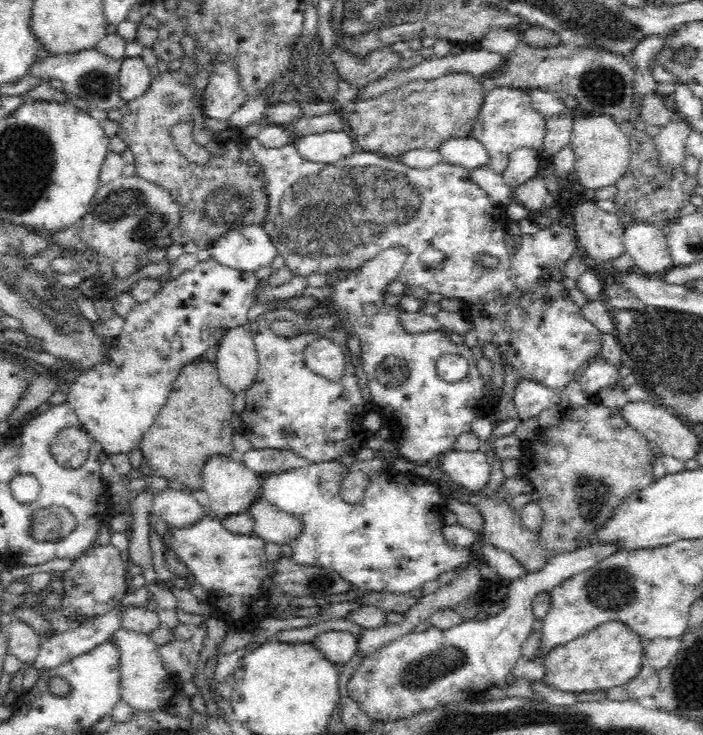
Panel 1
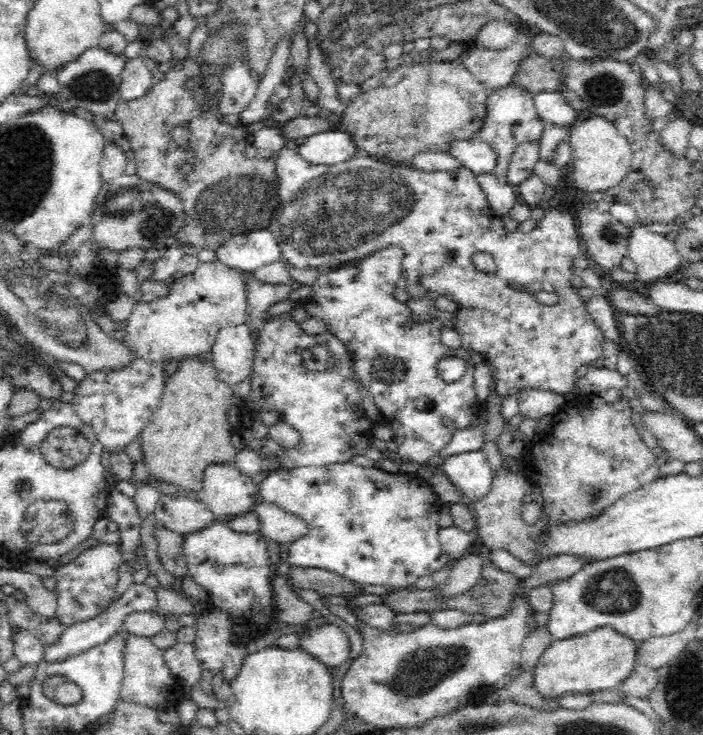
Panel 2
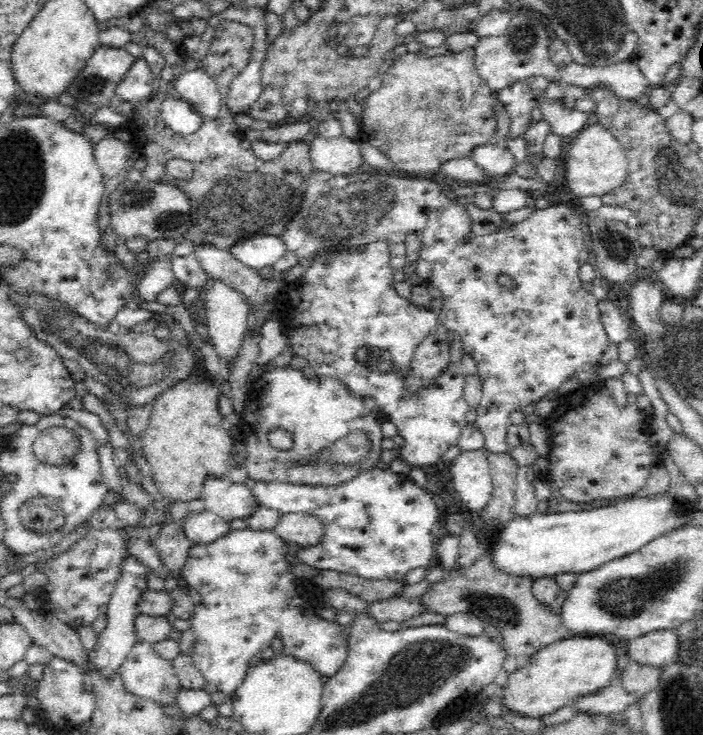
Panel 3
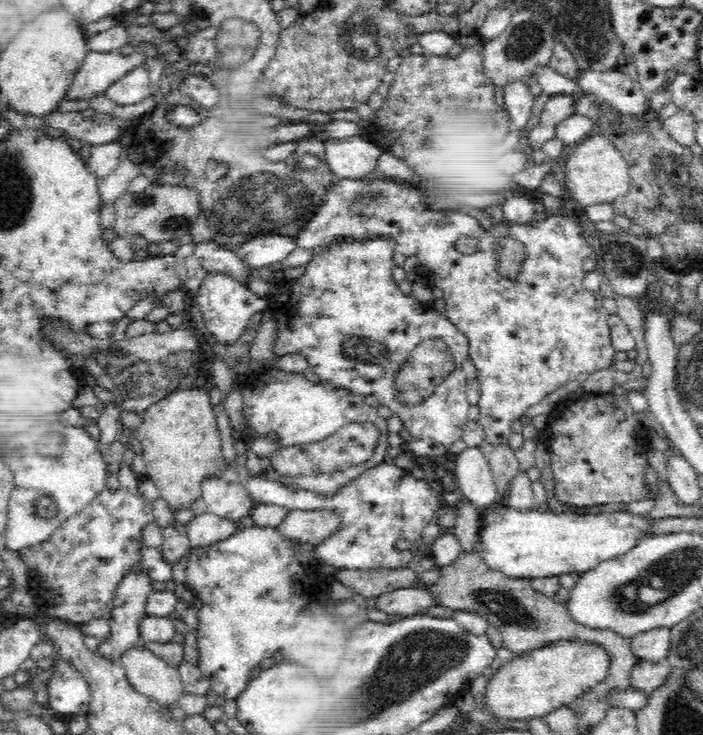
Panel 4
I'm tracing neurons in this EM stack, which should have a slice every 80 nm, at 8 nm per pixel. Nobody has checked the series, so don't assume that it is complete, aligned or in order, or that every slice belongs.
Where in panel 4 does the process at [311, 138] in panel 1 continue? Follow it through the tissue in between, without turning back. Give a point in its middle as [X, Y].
[352, 159]

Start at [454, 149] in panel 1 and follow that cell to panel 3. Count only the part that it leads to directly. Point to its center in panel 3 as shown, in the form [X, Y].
[497, 162]

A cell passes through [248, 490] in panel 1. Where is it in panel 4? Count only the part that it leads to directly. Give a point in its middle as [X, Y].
[231, 501]

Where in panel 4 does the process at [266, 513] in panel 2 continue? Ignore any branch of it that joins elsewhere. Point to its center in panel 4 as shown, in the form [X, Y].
[314, 527]

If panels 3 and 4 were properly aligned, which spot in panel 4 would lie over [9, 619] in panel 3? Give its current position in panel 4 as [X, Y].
[10, 615]

